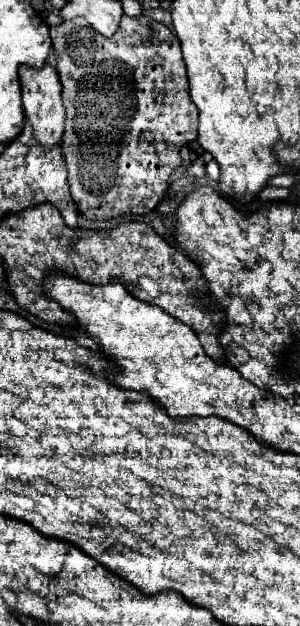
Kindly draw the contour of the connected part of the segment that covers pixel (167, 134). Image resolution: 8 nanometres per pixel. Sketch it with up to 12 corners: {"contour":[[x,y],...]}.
{"contour":[[51,28],[69,186],[149,214],[197,138],[177,36]]}

